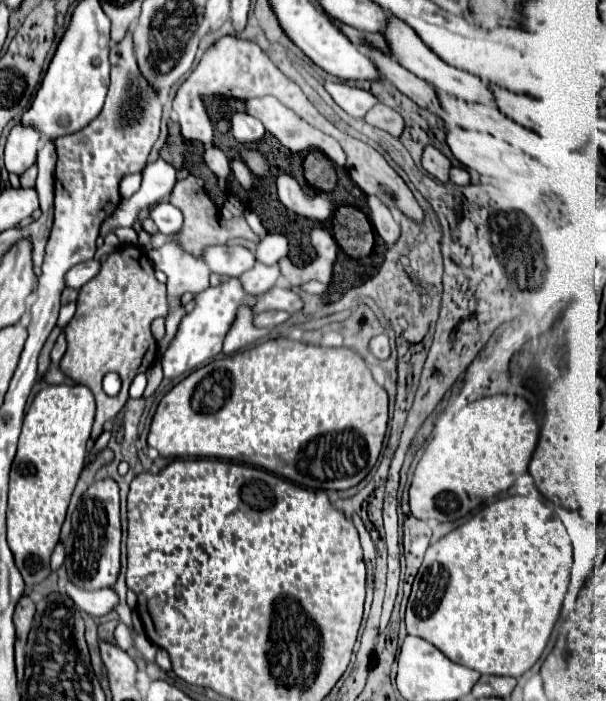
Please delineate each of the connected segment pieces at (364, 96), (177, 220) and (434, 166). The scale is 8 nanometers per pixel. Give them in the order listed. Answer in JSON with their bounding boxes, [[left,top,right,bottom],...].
[[324,81,378,119],[150,203,184,237],[422,145,450,183]]

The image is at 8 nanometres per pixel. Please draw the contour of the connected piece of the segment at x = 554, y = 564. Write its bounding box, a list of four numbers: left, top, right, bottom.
[406,495,570,679]

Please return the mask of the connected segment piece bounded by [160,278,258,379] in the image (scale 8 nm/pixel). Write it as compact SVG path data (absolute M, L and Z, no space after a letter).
M231 278L217 287L210 286L208 291L198 295L196 309L184 317L184 321L180 323L180 335L176 335L168 351L162 353L160 357L164 367L164 377L174 379L178 375L190 373L198 369L202 363L220 355L224 338L234 321L238 308L241 305L252 308L257 301L257 296L249 295L244 291L238 278Z

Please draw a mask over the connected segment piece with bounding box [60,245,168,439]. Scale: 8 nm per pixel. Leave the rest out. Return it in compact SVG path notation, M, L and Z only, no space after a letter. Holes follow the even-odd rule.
M124 245L122 251L118 249L110 253L100 273L80 289L76 305L78 309L74 319L64 327L68 351L60 361L60 369L76 383L92 389L98 405L92 437L98 439L102 425L128 401L128 387L132 379L138 371L146 371L156 361L158 343L150 333L150 323L168 313L166 285L154 277L152 261L142 247ZM106 373L118 373L122 379L122 389L116 397L108 397L102 389Z

